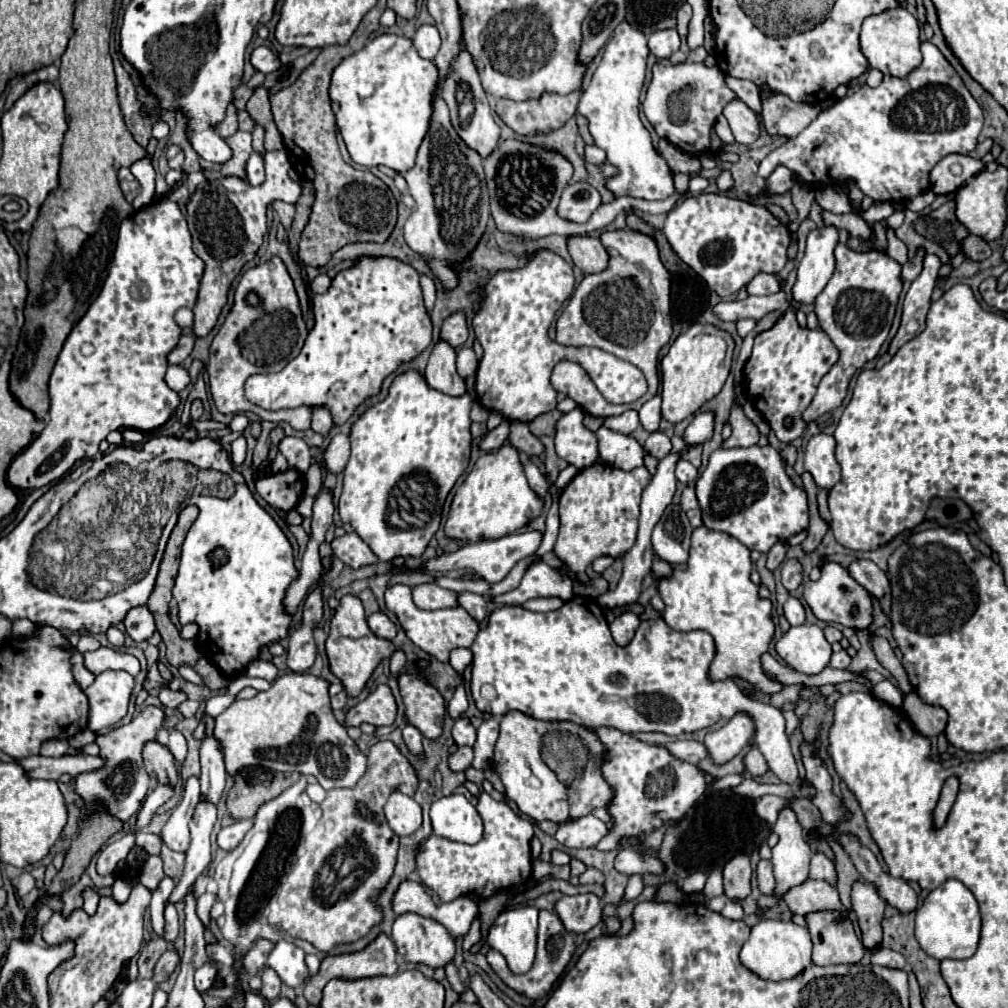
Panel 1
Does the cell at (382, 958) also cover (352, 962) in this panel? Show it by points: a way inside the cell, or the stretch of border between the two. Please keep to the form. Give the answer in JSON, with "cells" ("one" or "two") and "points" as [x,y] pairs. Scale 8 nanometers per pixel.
{"cells":"one","points":[[367,956]]}

